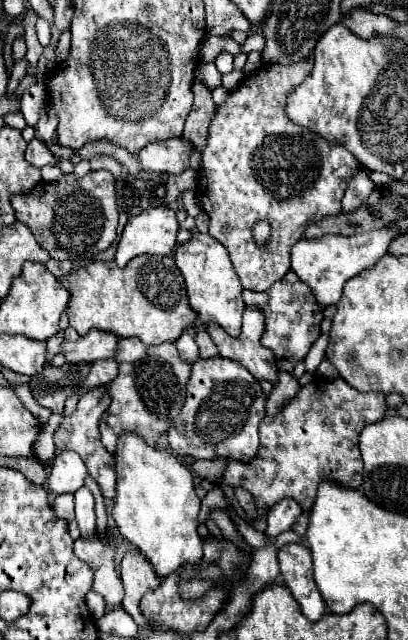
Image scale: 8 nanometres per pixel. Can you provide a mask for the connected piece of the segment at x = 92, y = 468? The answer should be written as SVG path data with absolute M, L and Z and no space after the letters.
M97 386L97 388L91 388L89 392L85 392L79 398L77 410L71 416L63 416L63 422L59 424L59 428L55 432L55 446L57 446L57 450L77 452L83 458L83 462L87 464L89 474L101 486L103 496L115 498L115 458L103 448L101 436L99 436L99 420L101 420L103 412L107 410L109 402L111 402L111 396L109 396L107 388L103 388L103 386Z

